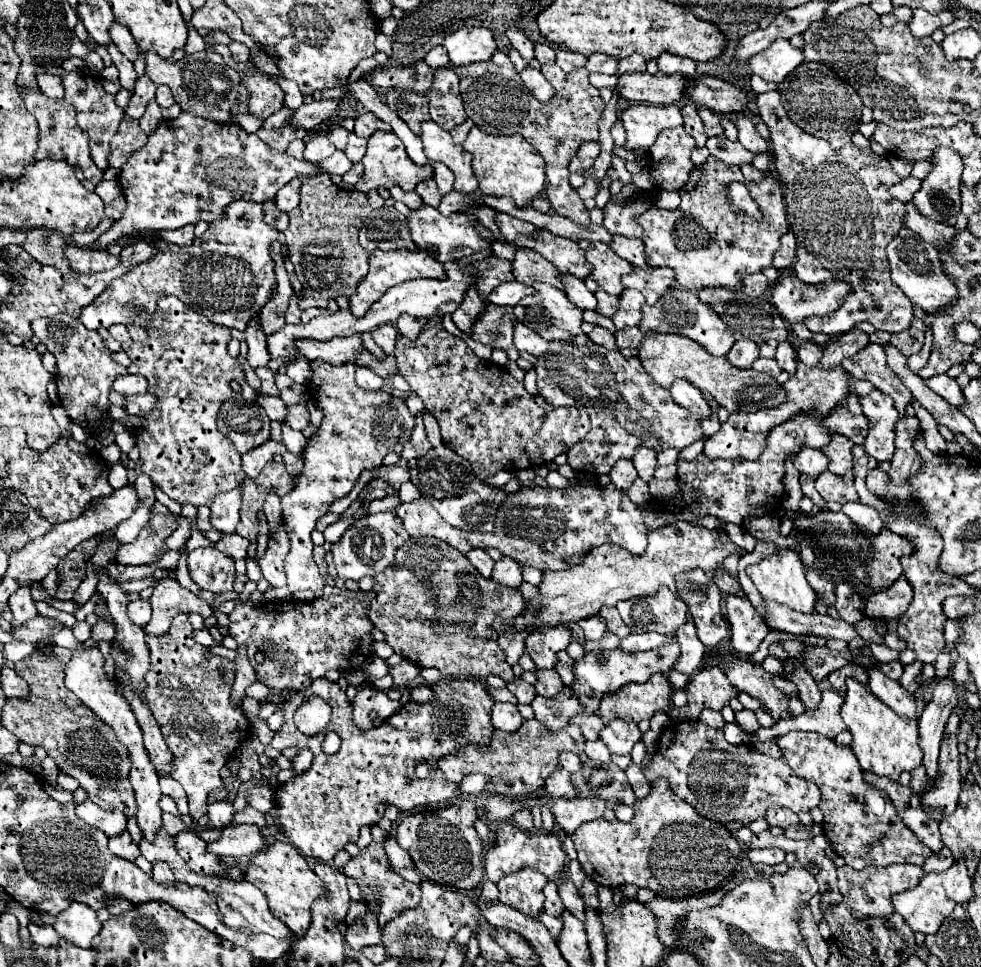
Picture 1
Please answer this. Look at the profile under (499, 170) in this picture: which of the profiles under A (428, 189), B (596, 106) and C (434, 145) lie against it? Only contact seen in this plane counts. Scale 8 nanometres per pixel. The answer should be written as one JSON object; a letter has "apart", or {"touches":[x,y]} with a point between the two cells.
{"A":"apart","B":{"touches":[527,143]},"C":{"touches":[471,165]}}

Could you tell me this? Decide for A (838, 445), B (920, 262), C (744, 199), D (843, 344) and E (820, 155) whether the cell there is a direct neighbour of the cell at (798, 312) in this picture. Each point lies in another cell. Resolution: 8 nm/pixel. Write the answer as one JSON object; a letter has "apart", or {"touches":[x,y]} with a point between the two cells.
{"A":"apart","B":"apart","C":"apart","D":"apart","E":{"touches":[834,309]}}

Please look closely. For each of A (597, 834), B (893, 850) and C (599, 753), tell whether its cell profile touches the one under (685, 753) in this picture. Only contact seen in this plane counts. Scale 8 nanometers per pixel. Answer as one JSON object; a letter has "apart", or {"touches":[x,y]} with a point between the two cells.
{"A":{"touches":[687,802]},"B":{"touches":[804,777]},"C":"apart"}

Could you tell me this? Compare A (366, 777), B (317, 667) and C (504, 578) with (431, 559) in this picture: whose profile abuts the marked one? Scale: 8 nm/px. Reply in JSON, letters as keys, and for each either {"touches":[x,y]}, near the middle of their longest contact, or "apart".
{"A":{"touches":[464,678]},"B":{"touches":[370,609]},"C":{"touches":[503,584]}}

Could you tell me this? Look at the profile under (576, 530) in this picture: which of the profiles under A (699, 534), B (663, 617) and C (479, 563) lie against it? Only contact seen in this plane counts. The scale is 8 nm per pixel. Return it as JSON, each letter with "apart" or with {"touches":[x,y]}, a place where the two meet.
{"A":{"touches":[599,546]},"B":"apart","C":{"touches":[475,547]}}

